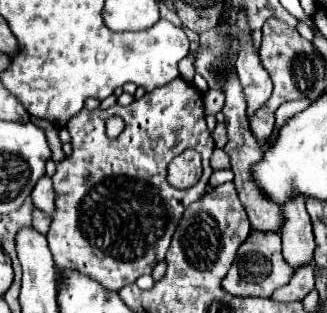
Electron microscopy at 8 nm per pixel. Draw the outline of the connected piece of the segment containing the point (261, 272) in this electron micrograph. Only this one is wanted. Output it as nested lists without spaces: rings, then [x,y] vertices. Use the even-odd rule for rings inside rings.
[[[252,231],[248,239],[240,245],[236,259],[232,263],[232,269],[224,277],[222,285],[224,285],[224,291],[238,297],[270,297],[272,291],[286,285],[292,279],[292,275],[294,275],[292,267],[288,267],[288,263],[284,263],[284,257],[282,257],[280,235]]]

